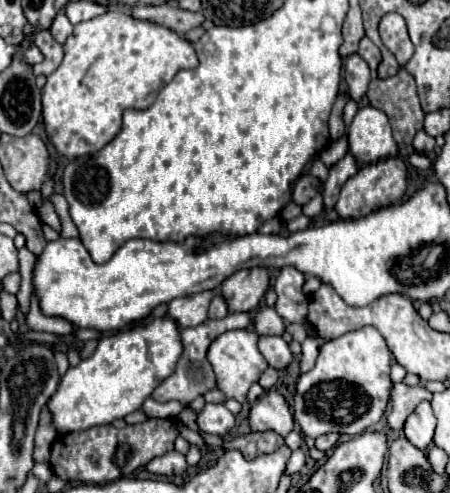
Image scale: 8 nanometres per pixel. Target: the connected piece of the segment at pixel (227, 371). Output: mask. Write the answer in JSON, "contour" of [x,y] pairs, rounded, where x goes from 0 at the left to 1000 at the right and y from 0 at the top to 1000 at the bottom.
{"contour":[[[529,667],[529,671],[502,671],[484,688],[471,692],[462,708],[462,732],[471,736],[471,748],[480,757],[480,781],[502,801],[533,817],[547,813],[547,797],[564,773],[578,769],[587,748],[596,744],[591,728],[569,704],[573,680],[560,667]]]}

